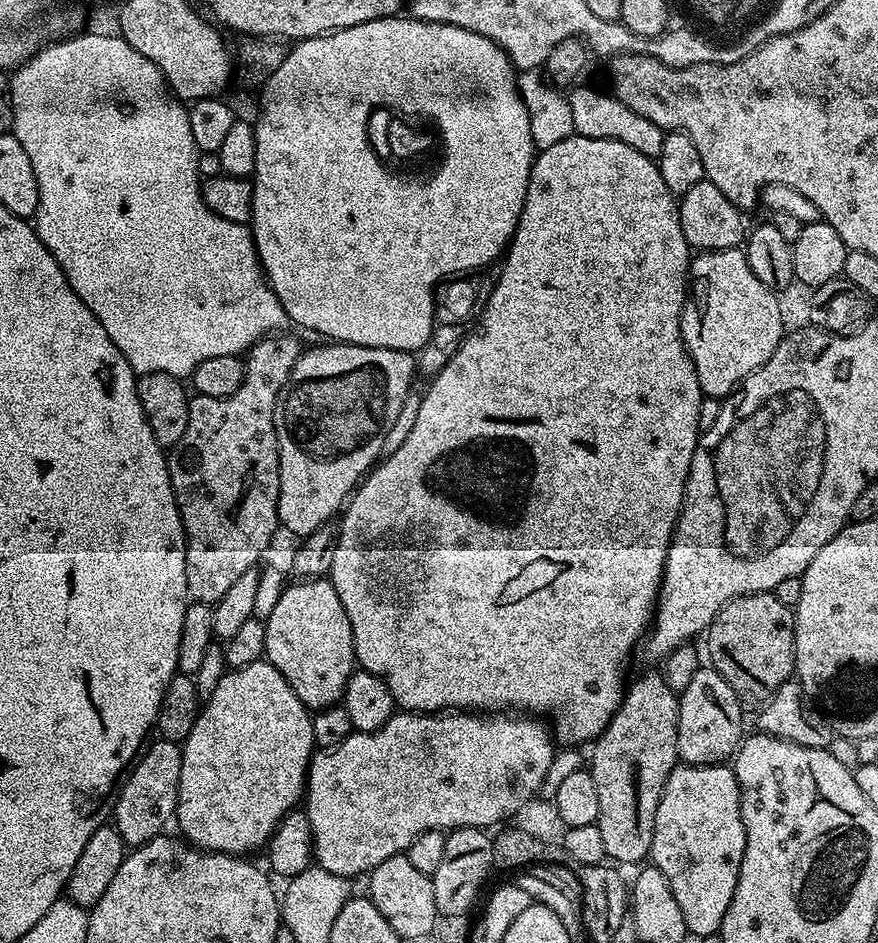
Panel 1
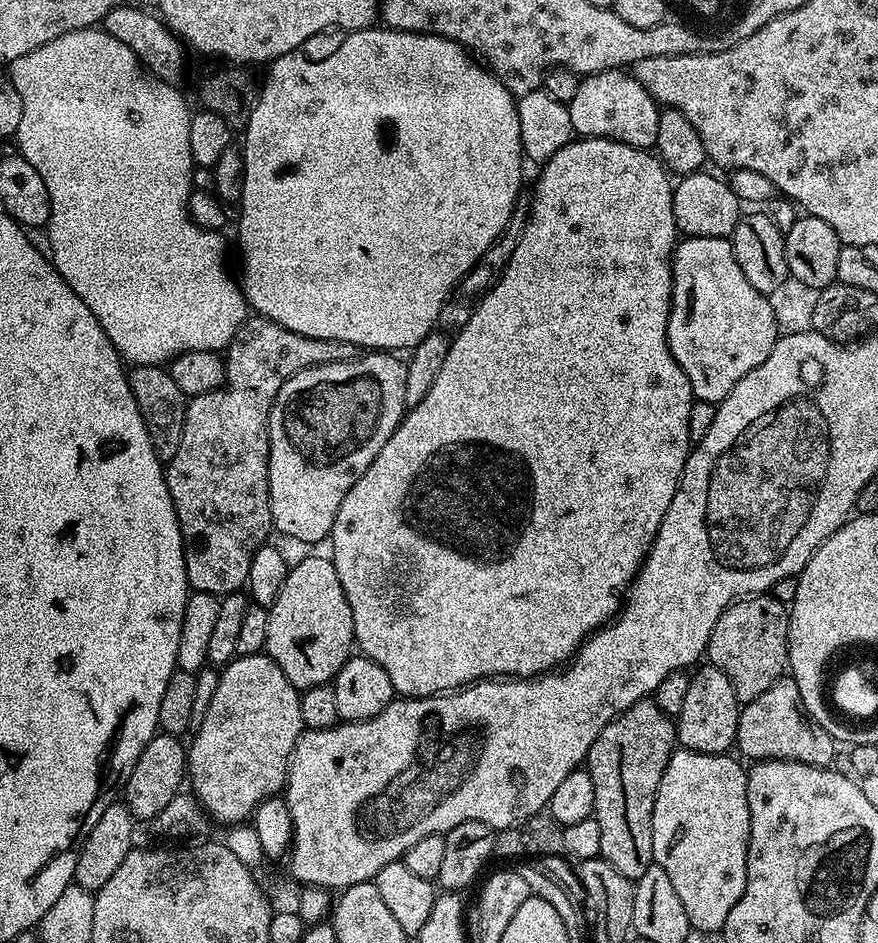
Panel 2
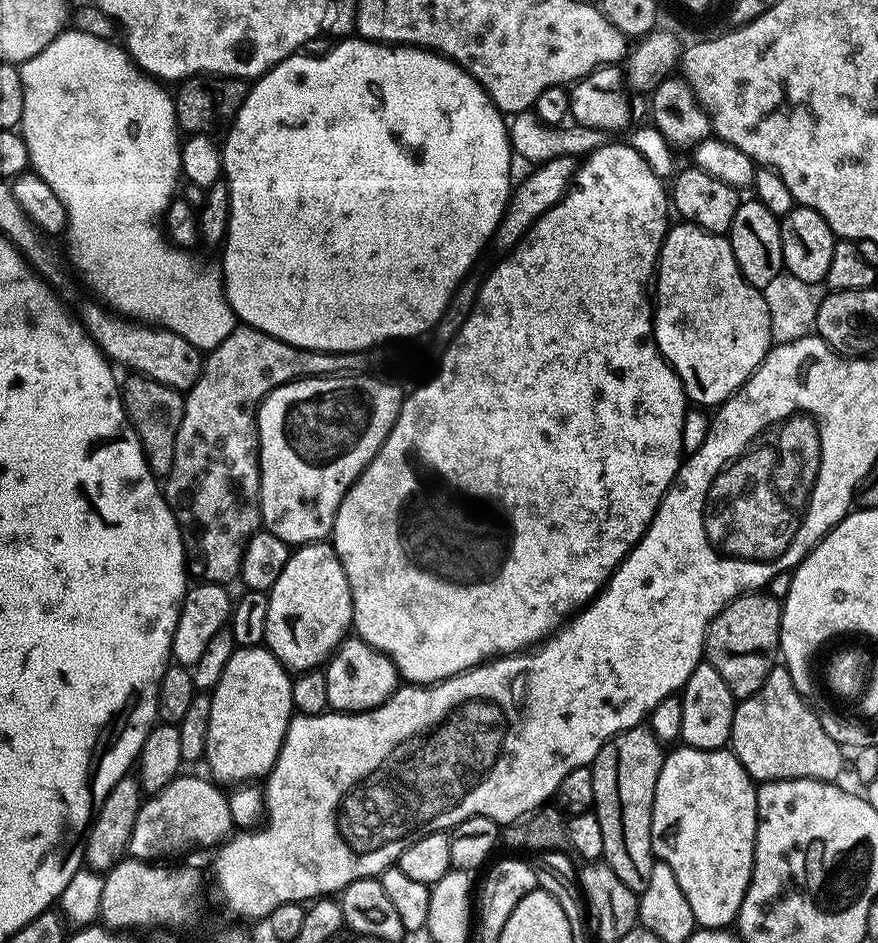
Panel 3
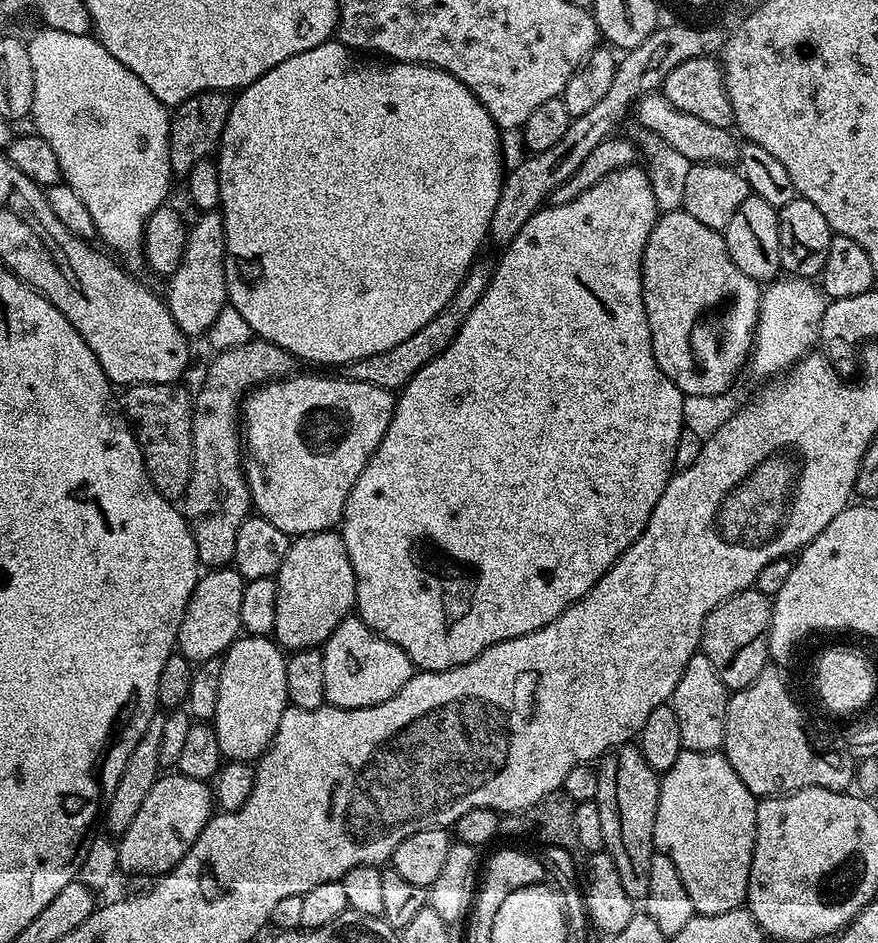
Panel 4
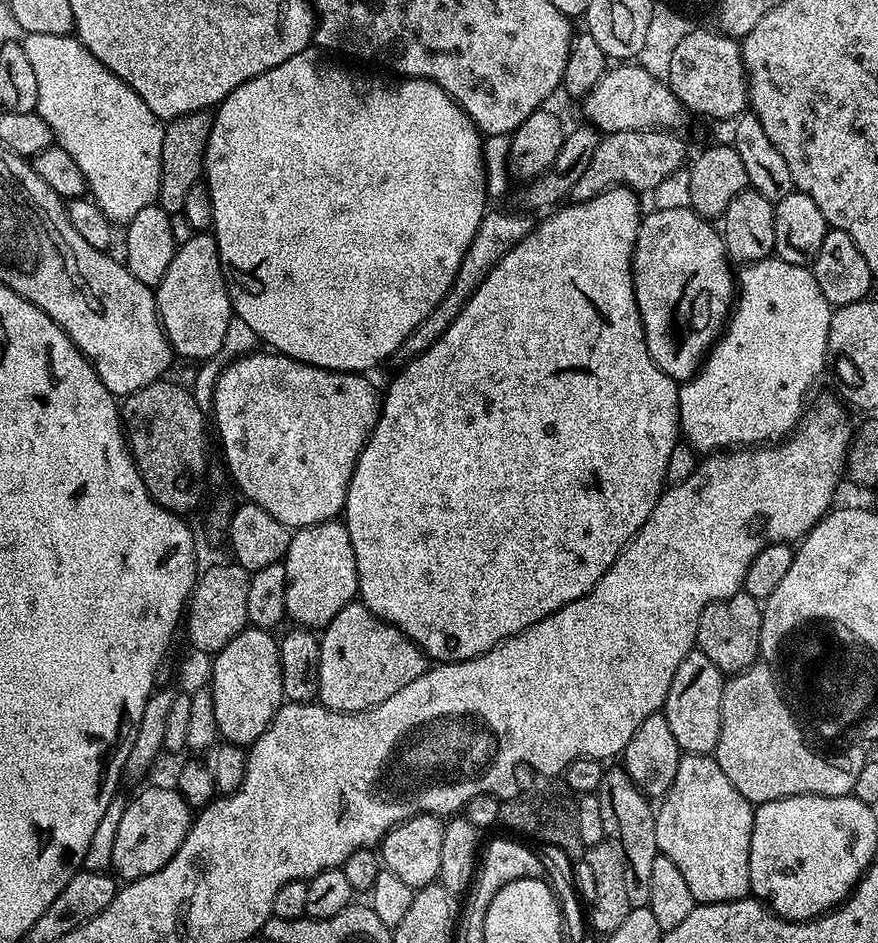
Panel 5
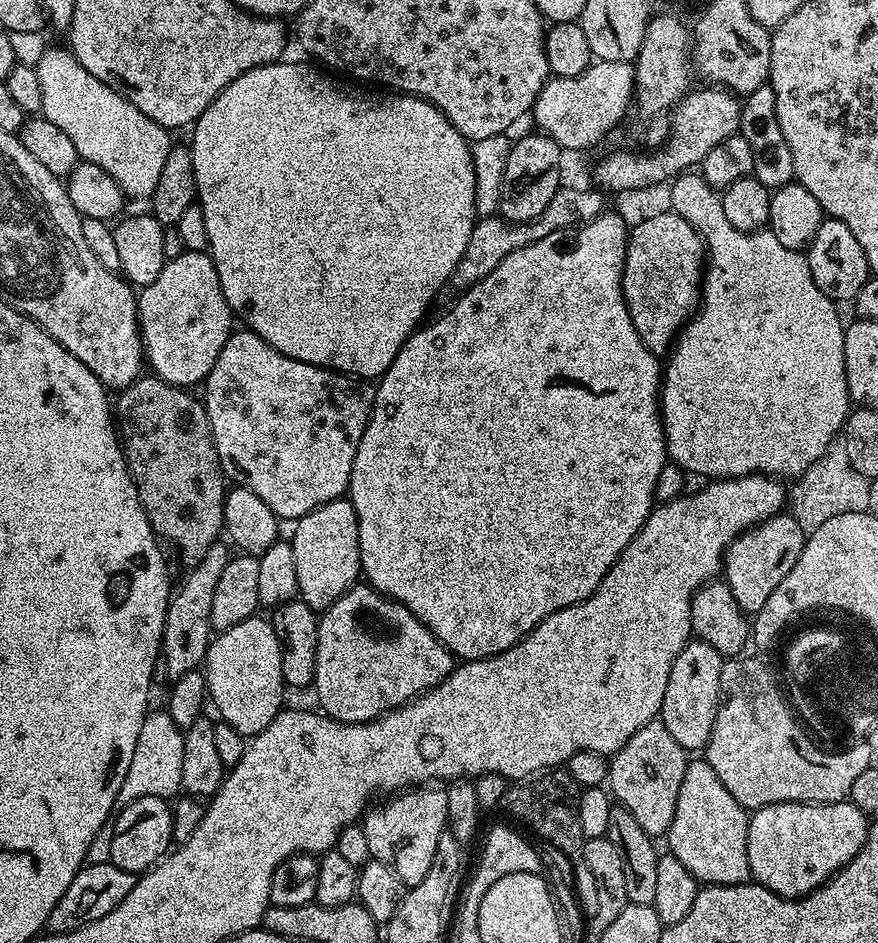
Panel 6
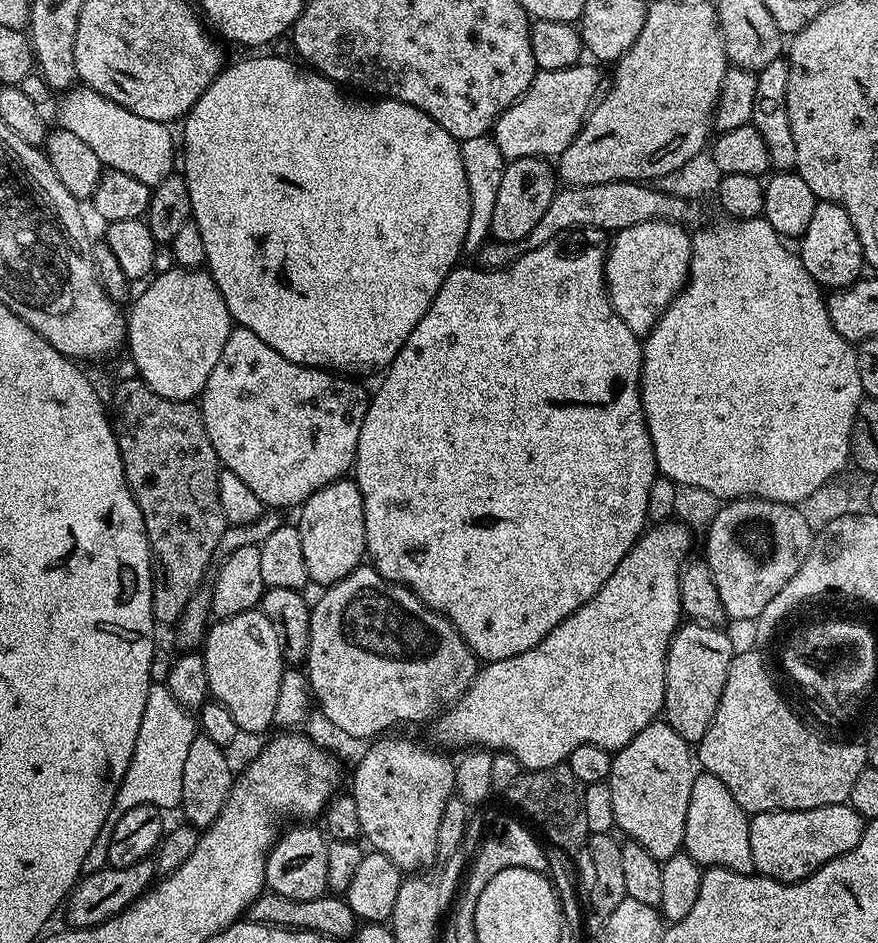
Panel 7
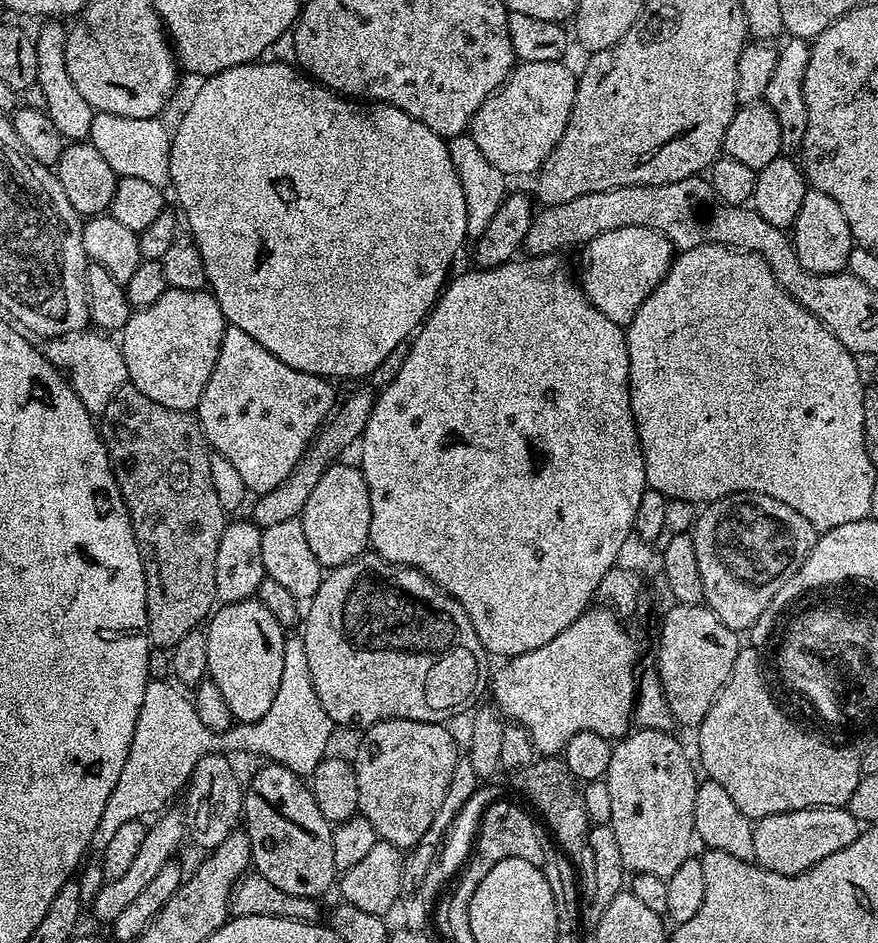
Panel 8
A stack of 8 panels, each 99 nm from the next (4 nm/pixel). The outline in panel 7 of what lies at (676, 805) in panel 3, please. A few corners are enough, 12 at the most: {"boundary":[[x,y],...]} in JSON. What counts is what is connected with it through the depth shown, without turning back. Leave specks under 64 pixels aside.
{"boundary":[[701,771],[683,851],[704,868],[756,872],[749,813]]}

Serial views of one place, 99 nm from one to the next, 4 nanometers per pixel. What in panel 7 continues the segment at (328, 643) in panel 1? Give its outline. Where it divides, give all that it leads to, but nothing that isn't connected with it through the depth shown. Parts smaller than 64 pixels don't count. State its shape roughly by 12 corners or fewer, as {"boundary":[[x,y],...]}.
{"boundary":[[355,479],[299,505],[302,558],[314,585],[365,563]]}

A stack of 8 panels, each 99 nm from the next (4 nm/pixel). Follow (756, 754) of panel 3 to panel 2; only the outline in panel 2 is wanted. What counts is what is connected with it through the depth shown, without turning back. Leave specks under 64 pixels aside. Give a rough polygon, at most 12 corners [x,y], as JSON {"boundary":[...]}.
{"boundary":[[785,674],[741,707],[752,762],[826,768],[838,745]]}

